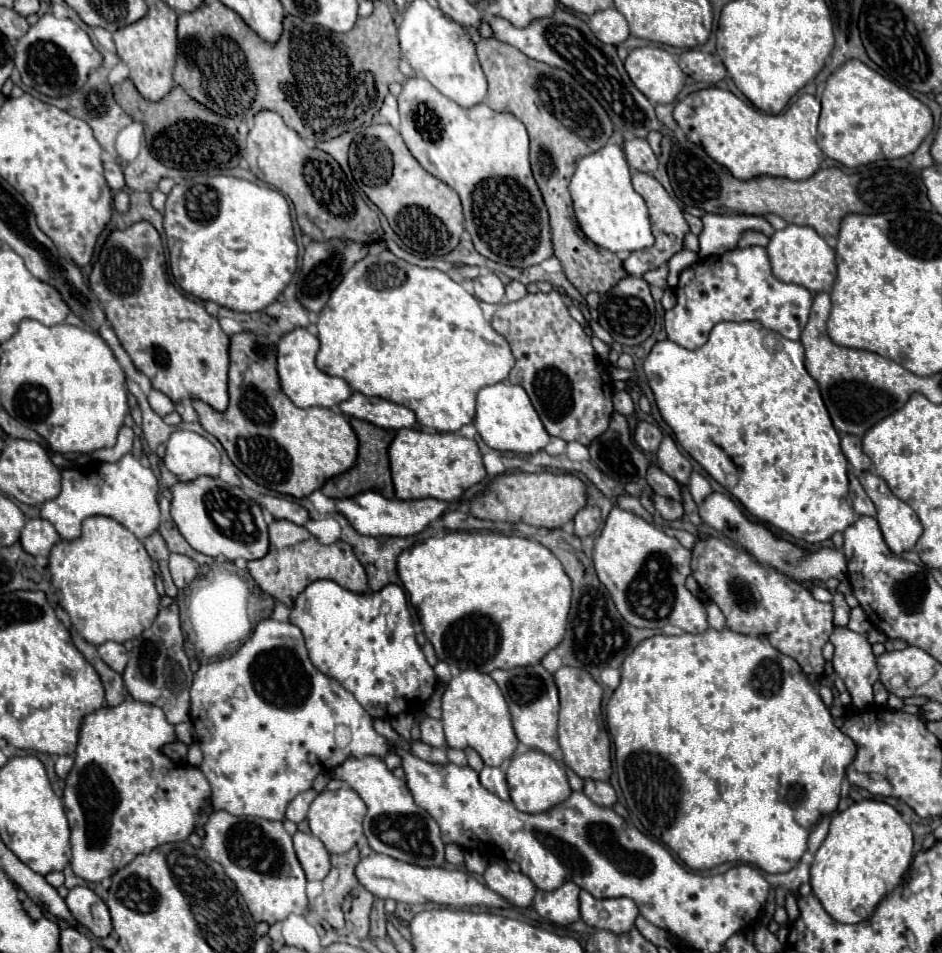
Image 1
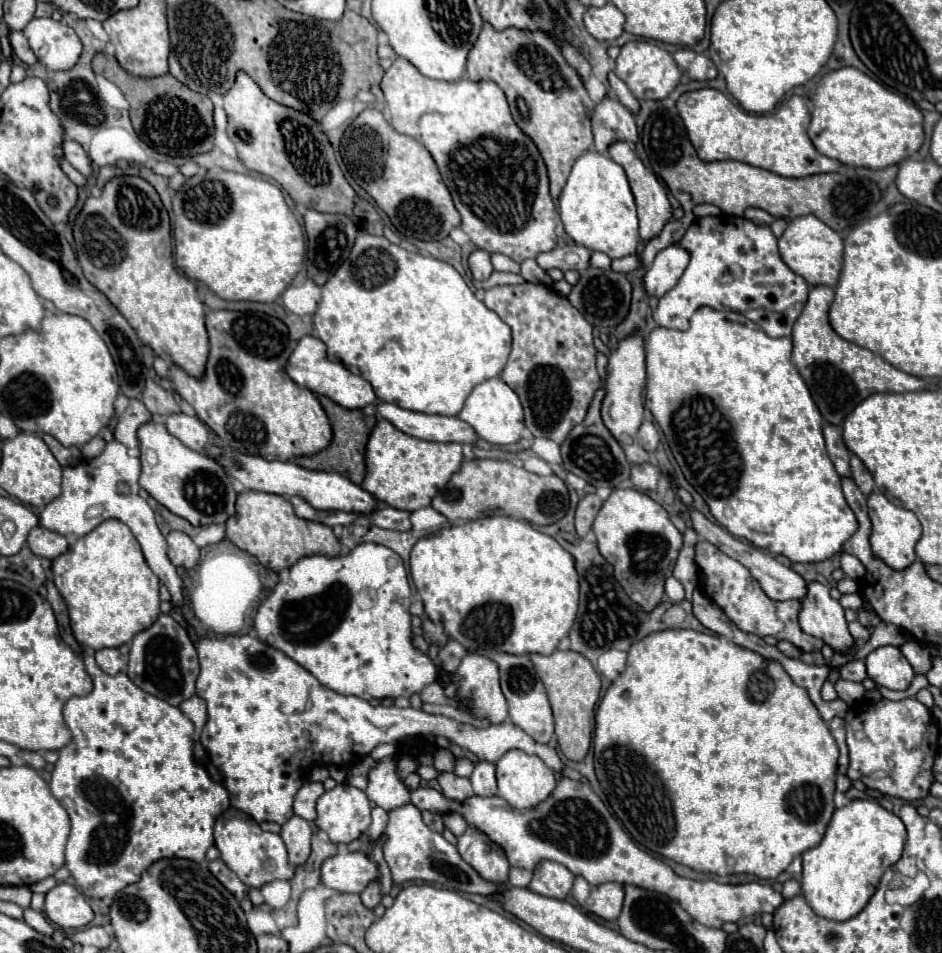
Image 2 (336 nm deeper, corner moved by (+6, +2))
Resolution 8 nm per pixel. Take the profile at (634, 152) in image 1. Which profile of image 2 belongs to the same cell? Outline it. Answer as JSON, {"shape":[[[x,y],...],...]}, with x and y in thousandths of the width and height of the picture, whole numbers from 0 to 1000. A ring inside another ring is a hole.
{"shape":[[[644,100],[642,106],[632,112],[627,127],[630,127],[632,156],[636,161],[644,161],[644,154],[653,148],[676,150],[678,146],[674,123],[651,100]]]}

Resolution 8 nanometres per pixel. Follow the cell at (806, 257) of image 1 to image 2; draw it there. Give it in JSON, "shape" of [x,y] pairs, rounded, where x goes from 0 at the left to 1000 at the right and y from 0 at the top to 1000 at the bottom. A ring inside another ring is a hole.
{"shape":[[[855,226],[838,232],[835,240],[827,251],[827,268],[831,276],[846,289],[850,289],[859,299],[880,299],[886,301],[893,284],[895,270],[895,251],[869,232],[865,226]]]}

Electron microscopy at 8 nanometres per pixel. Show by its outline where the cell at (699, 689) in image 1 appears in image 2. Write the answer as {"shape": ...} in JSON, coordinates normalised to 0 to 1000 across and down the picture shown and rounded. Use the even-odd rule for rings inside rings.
{"shape":[[[706,660],[674,673],[666,685],[666,700],[661,708],[649,717],[635,739],[630,790],[632,811],[638,828],[670,878],[689,893],[746,916],[795,916],[804,918],[806,922],[823,922],[838,910],[842,899],[869,887],[886,851],[886,813],[891,786],[857,725],[844,719],[825,694],[812,692],[806,685],[785,679],[761,666],[740,664],[734,660]]]}

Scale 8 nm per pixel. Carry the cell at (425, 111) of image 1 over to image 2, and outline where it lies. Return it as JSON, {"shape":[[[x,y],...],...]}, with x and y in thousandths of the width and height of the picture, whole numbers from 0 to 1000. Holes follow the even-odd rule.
{"shape":[[[421,60],[407,79],[404,95],[411,106],[413,129],[419,137],[438,144],[453,154],[489,226],[489,240],[508,261],[517,265],[534,265],[545,274],[555,276],[557,272],[568,272],[572,265],[589,259],[589,213],[583,205],[579,171],[568,150],[547,131],[536,98],[528,87],[502,87],[498,83],[489,83],[485,87],[462,85],[449,81],[434,64]]]}

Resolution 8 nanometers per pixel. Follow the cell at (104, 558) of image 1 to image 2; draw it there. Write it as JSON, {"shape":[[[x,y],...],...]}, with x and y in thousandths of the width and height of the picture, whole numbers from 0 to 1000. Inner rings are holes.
{"shape":[[[111,545],[97,559],[84,563],[67,582],[56,587],[54,599],[86,679],[103,683],[137,675],[169,645],[169,608],[154,591],[139,555],[124,545]]]}

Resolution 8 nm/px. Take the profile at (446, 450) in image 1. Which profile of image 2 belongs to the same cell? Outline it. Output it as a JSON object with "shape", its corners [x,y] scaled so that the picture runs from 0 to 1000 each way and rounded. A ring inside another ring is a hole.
{"shape":[[[402,440],[390,465],[387,486],[390,498],[383,509],[387,515],[407,528],[413,528],[415,532],[443,536],[453,532],[464,515],[475,509],[475,503],[487,494],[492,486],[492,471],[487,465],[458,465],[434,459],[419,450],[413,442]]]}

